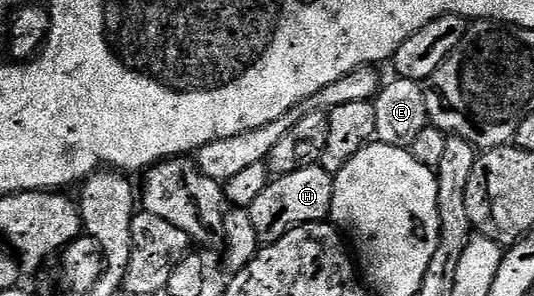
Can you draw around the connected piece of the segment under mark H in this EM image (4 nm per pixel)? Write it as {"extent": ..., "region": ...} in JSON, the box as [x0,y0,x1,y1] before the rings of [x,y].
{"extent":[247,164,334,244],"region":[[[320,164],[276,175],[247,207],[249,222],[255,224],[258,239],[268,244],[296,226],[326,221],[331,215],[333,180],[334,175],[327,173]]]}

